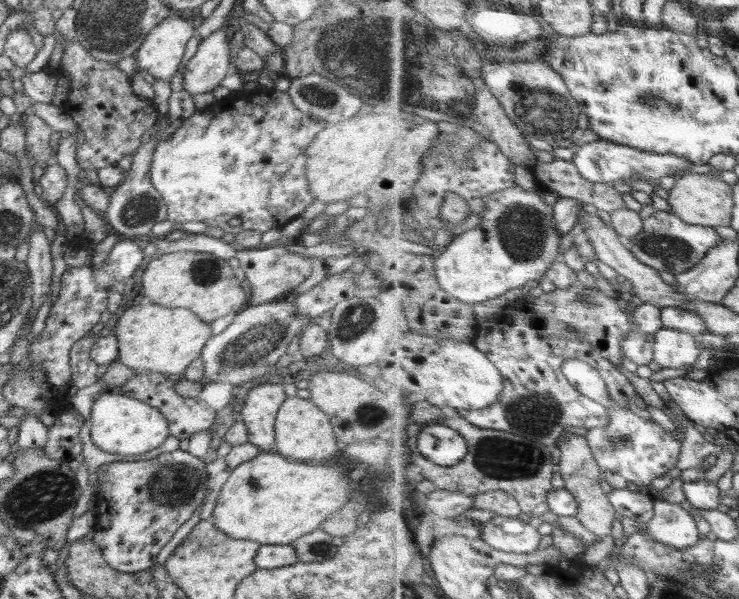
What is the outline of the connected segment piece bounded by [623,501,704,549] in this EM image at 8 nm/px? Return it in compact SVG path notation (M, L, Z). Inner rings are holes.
M667 501L656 502L656 516L650 522L623 517L623 526L628 537L636 533L650 533L660 542L686 549L699 544L704 536L698 530L694 516L686 508Z

